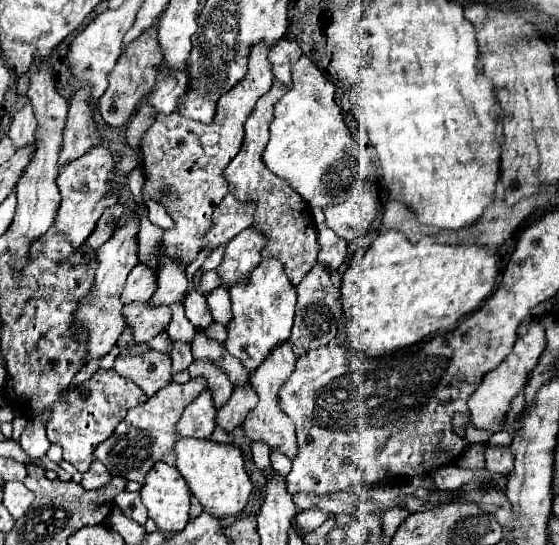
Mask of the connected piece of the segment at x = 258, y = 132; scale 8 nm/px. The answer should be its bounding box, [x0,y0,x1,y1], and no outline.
[224,82,320,286]

